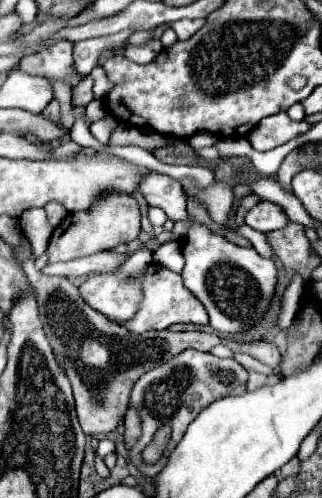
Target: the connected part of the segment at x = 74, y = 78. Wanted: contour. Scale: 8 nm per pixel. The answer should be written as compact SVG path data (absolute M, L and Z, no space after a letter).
M60 41L42 53L22 58L19 67L30 75L68 81L70 87L74 87L82 79L74 73L74 59L72 59L72 43L70 41Z

